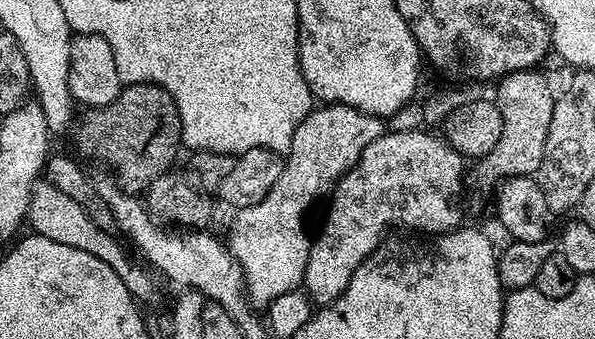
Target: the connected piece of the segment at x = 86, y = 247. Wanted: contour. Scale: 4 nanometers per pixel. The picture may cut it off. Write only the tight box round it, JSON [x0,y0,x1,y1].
[27,177,156,304]

